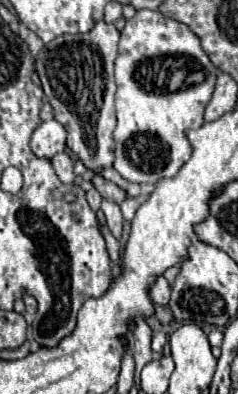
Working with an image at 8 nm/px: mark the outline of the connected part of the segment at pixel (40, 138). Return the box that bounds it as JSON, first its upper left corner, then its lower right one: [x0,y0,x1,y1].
[30,119,66,157]

